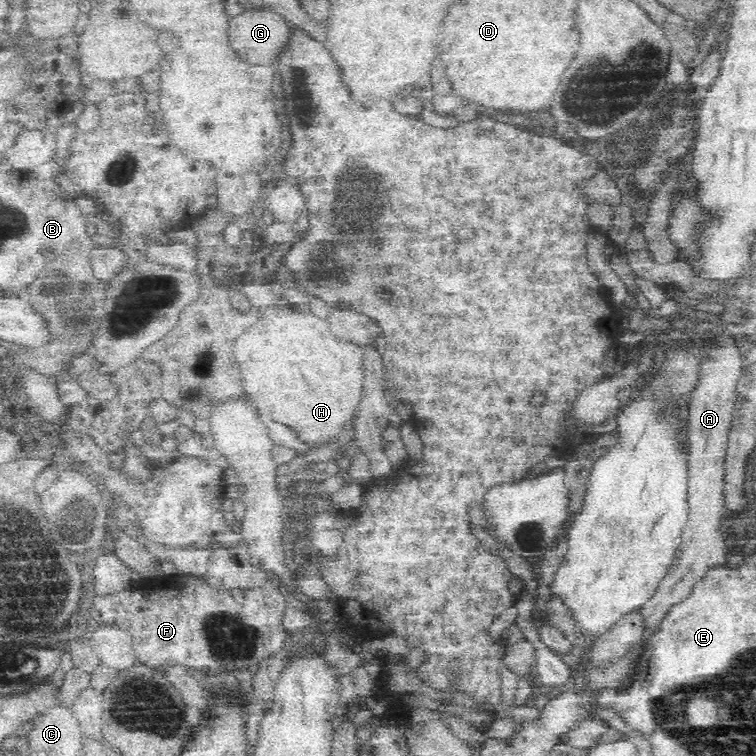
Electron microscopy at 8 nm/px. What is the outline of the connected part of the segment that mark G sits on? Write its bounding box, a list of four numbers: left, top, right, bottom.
[228,6,292,64]

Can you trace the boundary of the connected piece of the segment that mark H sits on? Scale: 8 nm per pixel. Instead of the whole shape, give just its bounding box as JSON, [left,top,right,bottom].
[234,306,364,444]

